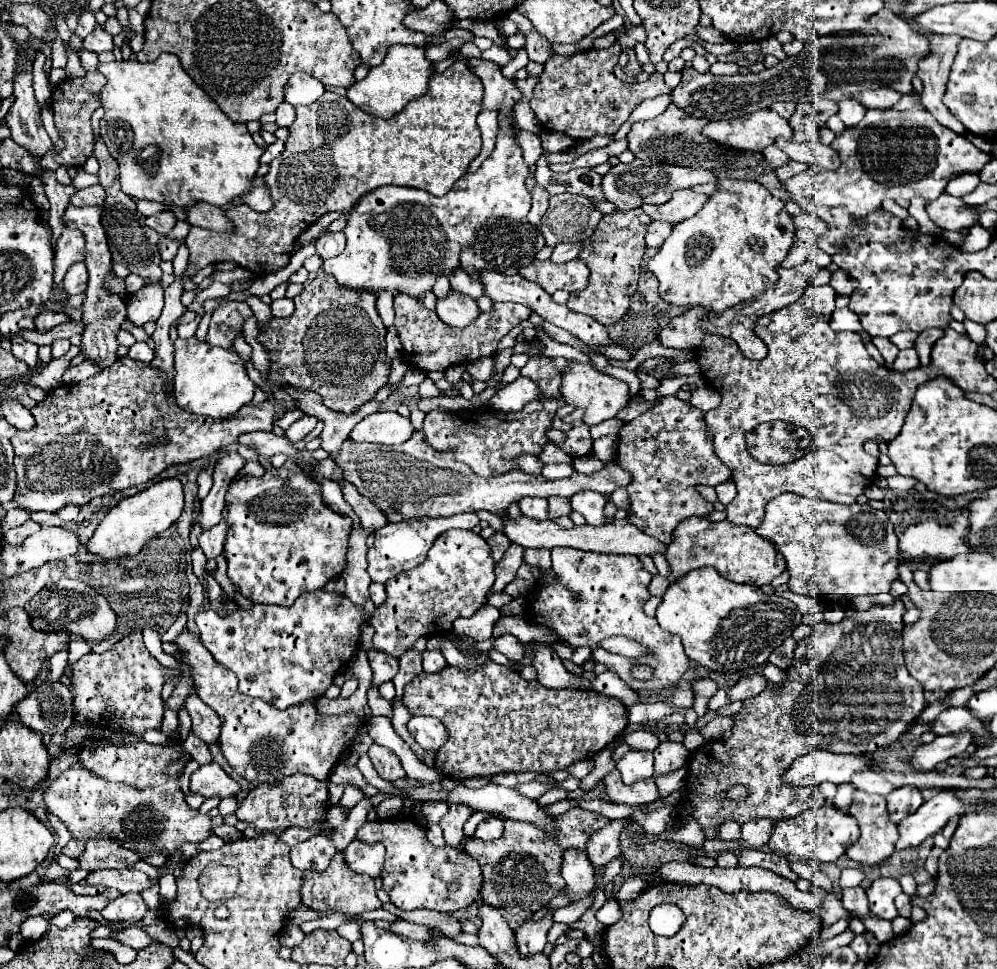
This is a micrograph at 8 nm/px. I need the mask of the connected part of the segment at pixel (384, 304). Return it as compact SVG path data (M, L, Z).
M379 292L379 294L377 294L377 312L379 312L383 324L389 328L389 326L393 324L393 316L395 316L391 292L389 292L389 294L385 294L385 292Z

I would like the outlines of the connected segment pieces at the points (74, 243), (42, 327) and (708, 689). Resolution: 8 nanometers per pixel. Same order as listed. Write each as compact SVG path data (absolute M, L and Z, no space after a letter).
M63 230L55 248L55 286L63 282L67 268L79 260L85 260L85 242L79 230Z
M41 310L37 316L35 316L35 330L39 330L39 332L47 332L47 330L51 330L53 326L57 326L57 324L63 324L63 322L67 322L69 320L69 316L65 316L65 314L55 314L55 312L49 312L49 310Z
M703 678L703 680L695 680L693 682L693 690L695 690L693 708L695 708L697 716L705 716L707 710L709 710L707 704L709 704L711 696L717 692L717 684L713 680L709 680L709 678Z

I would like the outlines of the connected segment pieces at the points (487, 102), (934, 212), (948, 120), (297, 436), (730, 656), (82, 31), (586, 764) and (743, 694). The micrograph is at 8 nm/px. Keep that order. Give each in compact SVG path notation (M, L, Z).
M469 58L469 66L477 70L477 76L485 86L483 108L499 110L501 106L513 106L515 100L521 98L521 92L513 86L513 82L501 76L501 68L497 64L485 62L481 58Z
M941 194L937 200L927 204L929 218L943 230L969 230L979 224L979 214L963 202L963 198L955 198L951 194Z
M911 24L913 30L923 32L929 42L931 42L931 52L929 56L925 56L919 62L919 70L917 76L923 80L923 92L921 92L921 100L927 112L933 114L933 118L943 124L945 128L965 134L967 130L963 128L963 124L957 122L957 118L947 110L947 106L943 106L943 94L947 88L947 80L949 80L949 70L953 64L953 58L957 54L957 44L959 44L959 36L939 36L927 30L917 28L915 24Z
M303 416L301 420L297 420L295 424L291 424L287 430L285 430L285 436L291 440L291 442L299 442L303 440L309 432L313 432L313 428L317 426L317 418L315 416Z
M699 568L687 572L683 578L675 580L667 588L657 608L657 622L663 630L681 636L685 654L697 664L707 666L715 672L737 672L753 668L755 664L763 664L769 658L771 650L781 646L781 642L789 638L791 632L801 624L801 614L787 598L781 598L777 594L765 594L757 586L727 582L723 576L717 574L717 570Z
M83 10L81 18L79 18L79 26L77 26L77 36L85 38L93 30L95 30L95 16L93 16L91 10Z
M585 758L585 760L579 760L579 762L571 764L571 766L567 768L567 772L569 772L571 776L575 776L575 778L583 778L583 776L587 776L593 768L595 768L593 758Z
M751 672L743 678L739 678L739 682L727 690L731 700L745 700L751 696L761 694L761 690L767 688L767 678L761 672Z

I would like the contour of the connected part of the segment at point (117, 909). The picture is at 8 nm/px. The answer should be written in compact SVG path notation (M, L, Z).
M123 894L107 904L107 908L101 910L101 916L107 922L129 922L135 924L143 918L147 912L147 906L139 894Z

